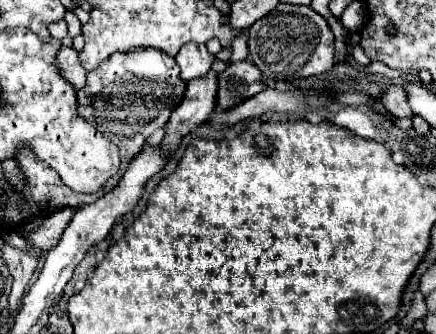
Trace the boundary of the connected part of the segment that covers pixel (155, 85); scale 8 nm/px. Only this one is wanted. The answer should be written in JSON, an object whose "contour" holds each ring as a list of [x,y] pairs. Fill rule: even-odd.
{"contour":[[[135,48],[131,52],[111,56],[109,60],[99,64],[99,68],[87,74],[87,84],[77,92],[77,112],[83,120],[87,120],[109,140],[113,140],[113,144],[121,152],[121,170],[125,170],[129,160],[141,152],[145,140],[169,120],[175,106],[179,106],[179,100],[183,100],[185,88],[187,82],[179,76],[179,64],[171,56],[155,48]]]}

